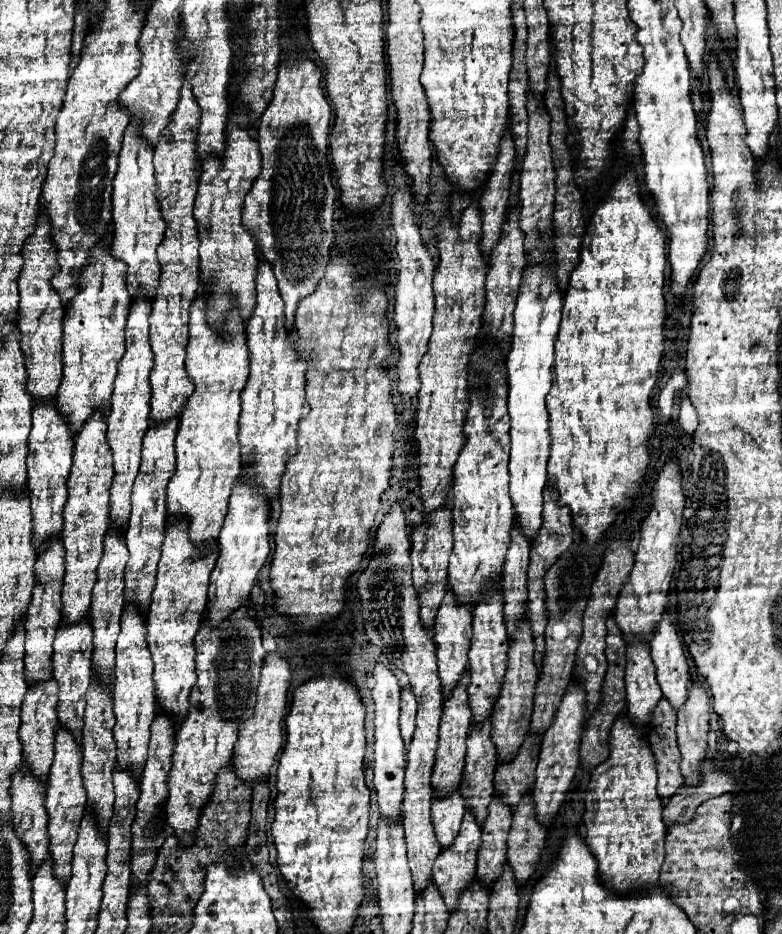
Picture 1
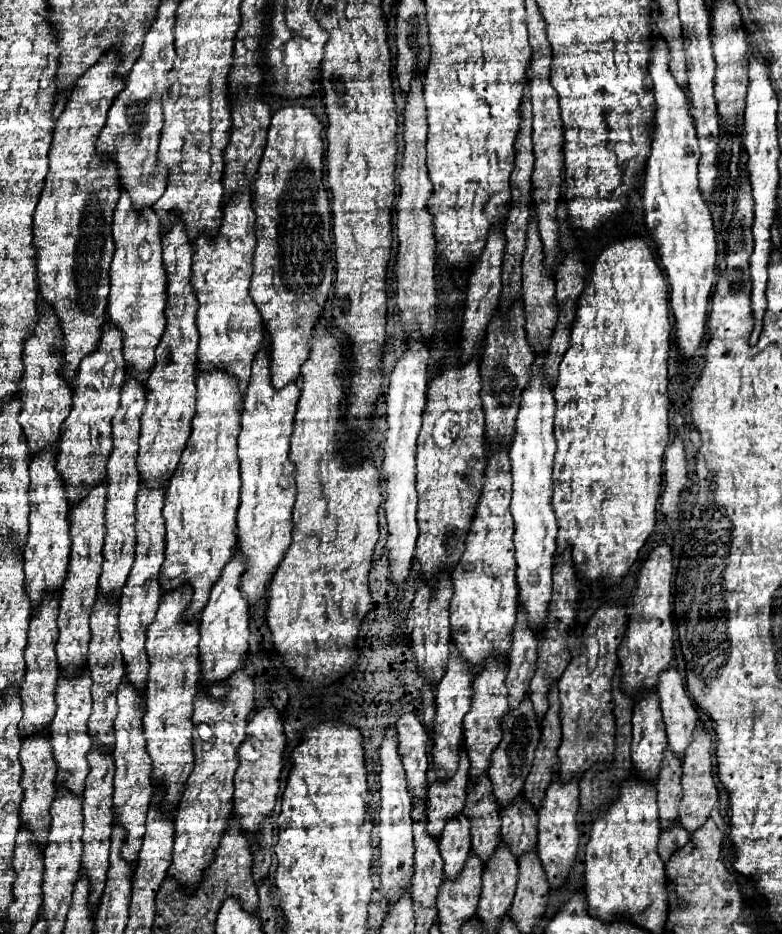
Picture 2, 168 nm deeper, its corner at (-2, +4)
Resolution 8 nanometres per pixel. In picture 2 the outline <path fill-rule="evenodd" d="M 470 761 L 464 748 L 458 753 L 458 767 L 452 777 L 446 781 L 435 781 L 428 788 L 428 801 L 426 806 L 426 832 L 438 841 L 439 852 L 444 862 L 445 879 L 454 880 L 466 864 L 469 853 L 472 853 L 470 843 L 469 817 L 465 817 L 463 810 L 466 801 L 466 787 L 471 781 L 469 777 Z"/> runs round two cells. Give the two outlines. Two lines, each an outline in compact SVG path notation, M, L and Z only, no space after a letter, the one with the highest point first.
M464 748L458 753L458 767L452 777L446 781L435 781L428 788L426 806L426 832L435 841L440 840L446 821L455 814L463 813L466 801L466 787L471 781L469 777L470 761Z
M464 813L455 814L444 826L438 840L439 852L444 862L445 879L454 880L472 853L469 817Z

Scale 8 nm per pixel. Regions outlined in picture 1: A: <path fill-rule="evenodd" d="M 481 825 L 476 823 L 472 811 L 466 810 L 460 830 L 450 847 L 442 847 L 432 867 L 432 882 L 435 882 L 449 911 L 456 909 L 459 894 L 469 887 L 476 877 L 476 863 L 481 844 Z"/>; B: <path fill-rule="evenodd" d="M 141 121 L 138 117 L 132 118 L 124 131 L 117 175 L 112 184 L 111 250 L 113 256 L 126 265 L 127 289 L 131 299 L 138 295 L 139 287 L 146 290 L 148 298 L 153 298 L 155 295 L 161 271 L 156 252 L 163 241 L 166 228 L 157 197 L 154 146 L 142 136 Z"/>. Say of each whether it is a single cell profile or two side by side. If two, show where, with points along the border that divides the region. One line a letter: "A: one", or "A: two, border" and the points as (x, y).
A: one
B: one

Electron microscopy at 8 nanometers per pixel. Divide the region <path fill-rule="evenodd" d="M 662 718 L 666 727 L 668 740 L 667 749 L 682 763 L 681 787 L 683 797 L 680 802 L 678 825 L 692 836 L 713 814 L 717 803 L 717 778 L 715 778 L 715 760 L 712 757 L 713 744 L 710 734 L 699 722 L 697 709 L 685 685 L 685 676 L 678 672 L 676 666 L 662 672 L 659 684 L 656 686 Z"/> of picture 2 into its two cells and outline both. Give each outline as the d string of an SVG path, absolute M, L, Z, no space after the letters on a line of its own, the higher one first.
M676 666L662 672L659 684L656 686L657 697L659 698L662 718L666 727L666 735L668 740L667 749L673 752L673 755L682 762L685 752L689 744L693 740L693 733L699 723L699 716L692 697L688 693L685 685L685 676L678 672Z
M698 723L693 733L693 740L687 747L684 760L682 763L682 778L681 787L683 789L683 797L680 802L680 811L678 817L678 825L687 830L692 836L693 832L697 831L707 819L713 814L719 804L717 803L717 778L715 778L715 760L712 757L713 744L710 734L702 723Z

